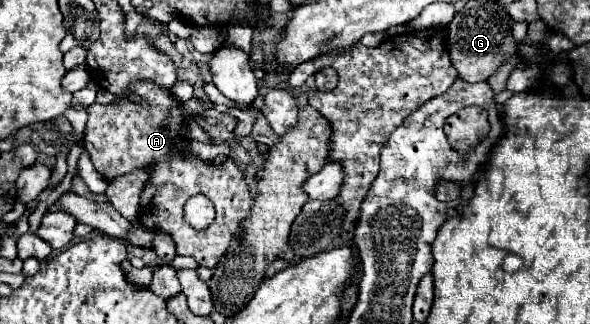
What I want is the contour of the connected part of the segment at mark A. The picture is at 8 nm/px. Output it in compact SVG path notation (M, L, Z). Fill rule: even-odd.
M135 80L129 84L129 92L143 96L143 104L135 104L129 98L129 94L125 94L115 96L111 104L95 102L87 108L89 120L83 140L85 148L89 150L91 162L107 182L111 182L117 176L129 174L135 168L147 170L149 180L141 192L139 208L141 226L145 226L151 232L163 232L173 236L177 244L177 254L193 256L199 266L215 268L221 256L227 252L229 244L241 232L241 222L251 216L253 194L245 180L245 168L231 158L217 166L185 152L187 136L183 132L183 126L189 122L205 126L205 118L185 118L183 104L173 96L169 88L157 86L151 80ZM195 194L205 194L217 210L213 224L205 230L191 228L183 218L183 206Z

